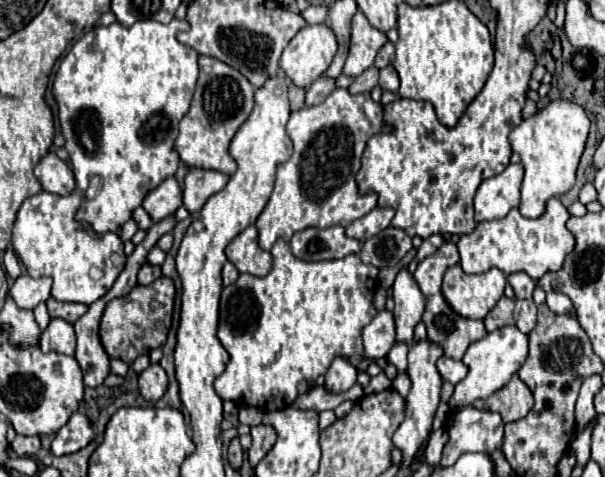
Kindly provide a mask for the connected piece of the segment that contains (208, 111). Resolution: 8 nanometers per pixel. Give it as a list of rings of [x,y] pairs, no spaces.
[[[202,55],[198,59],[198,65],[200,75],[196,83],[196,93],[190,111],[180,121],[180,135],[174,143],[174,149],[180,155],[182,163],[190,169],[202,167],[232,175],[236,171],[236,161],[230,157],[228,145],[254,107],[254,87],[240,71],[214,57]]]

